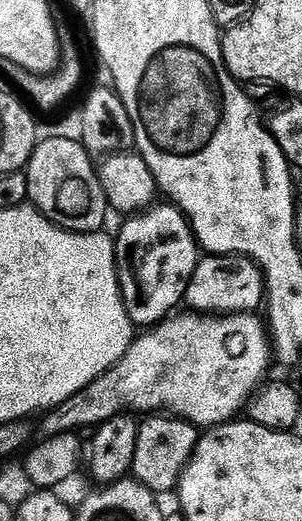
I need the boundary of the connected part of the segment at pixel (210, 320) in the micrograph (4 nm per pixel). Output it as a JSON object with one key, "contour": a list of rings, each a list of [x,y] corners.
{"contour":[[[256,313],[227,314],[225,317],[187,314],[169,317],[155,327],[137,334],[124,356],[106,374],[95,379],[89,387],[82,389],[74,397],[70,397],[61,407],[54,407],[47,412],[39,420],[41,423],[34,427],[35,434],[37,431],[40,439],[49,439],[58,437],[63,431],[76,433],[80,427],[95,429],[107,419],[125,411],[168,412],[171,416],[196,424],[200,429],[219,427],[222,423],[235,420],[239,416],[236,414],[239,411],[241,414],[252,392],[261,386],[265,378],[263,375],[268,367],[268,347],[270,351],[270,339],[266,334],[265,324]]]}

